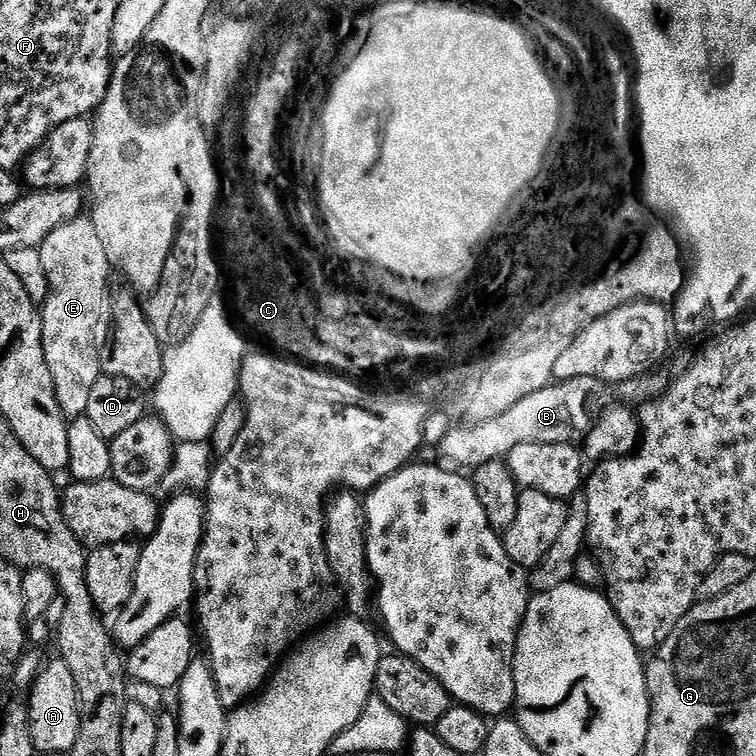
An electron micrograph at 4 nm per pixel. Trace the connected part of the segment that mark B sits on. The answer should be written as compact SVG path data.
M583 380L551 382L496 418L469 423L468 428L453 426L443 433L441 440L444 441L440 444L440 452L449 460L449 465L459 466L461 469L468 468L464 470L475 470L491 460L504 460L512 453L514 446L566 444L575 441L576 428L582 427L588 420L587 414L583 412L583 408L588 404L587 398L584 397L584 388L586 384Z

